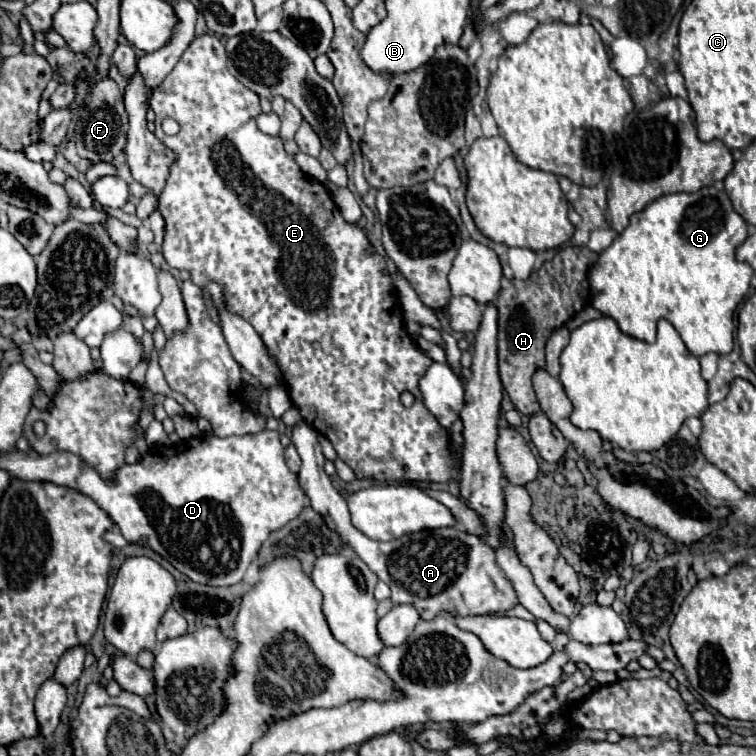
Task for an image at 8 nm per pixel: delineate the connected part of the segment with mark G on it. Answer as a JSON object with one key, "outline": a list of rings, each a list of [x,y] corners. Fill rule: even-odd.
{"outline":[[[707,186],[693,194],[661,196],[639,214],[633,214],[629,226],[589,268],[591,304],[601,314],[613,318],[623,334],[637,340],[655,342],[657,322],[665,318],[681,334],[691,354],[729,354],[733,348],[733,314],[743,302],[753,276],[753,268],[749,264],[735,260],[735,248],[745,238],[747,222],[735,214],[731,200],[723,190]]]}

